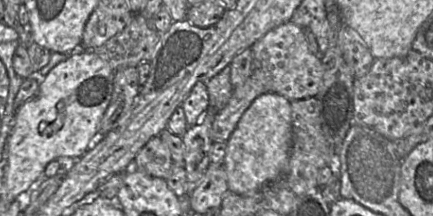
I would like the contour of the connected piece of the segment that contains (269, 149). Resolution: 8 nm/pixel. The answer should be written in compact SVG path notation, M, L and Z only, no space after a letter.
M274 92L258 96L240 118L226 145L223 167L229 192L250 195L277 181L287 171L290 158L291 101Z

